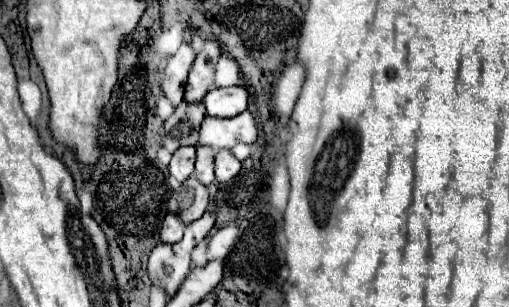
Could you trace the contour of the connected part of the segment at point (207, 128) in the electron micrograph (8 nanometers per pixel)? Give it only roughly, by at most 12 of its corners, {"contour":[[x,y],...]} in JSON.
{"contour":[[250,110],[206,116],[198,144],[214,150],[258,140]]}

